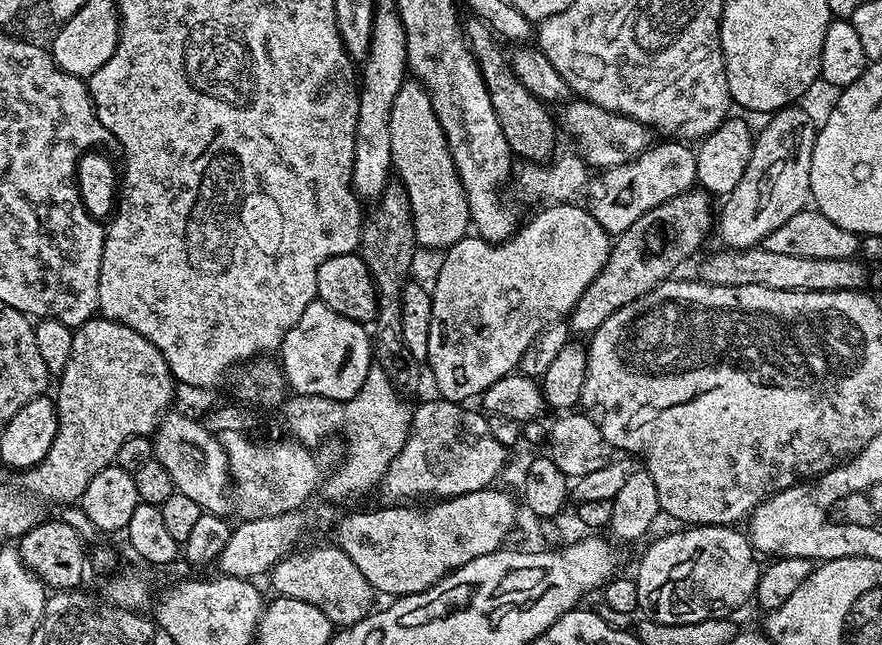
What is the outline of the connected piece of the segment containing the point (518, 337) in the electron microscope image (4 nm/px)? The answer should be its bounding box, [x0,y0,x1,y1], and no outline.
[427,202,614,402]

